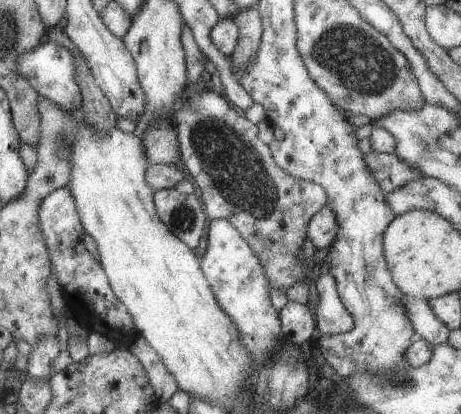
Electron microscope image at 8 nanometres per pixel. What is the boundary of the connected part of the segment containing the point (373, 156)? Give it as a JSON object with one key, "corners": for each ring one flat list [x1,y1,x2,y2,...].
{"corners":[[375,152,367,154,365,162,374,179,387,193,396,191,414,180,426,177,422,172,419,172,418,168,410,165,406,160,403,161,395,153]]}

